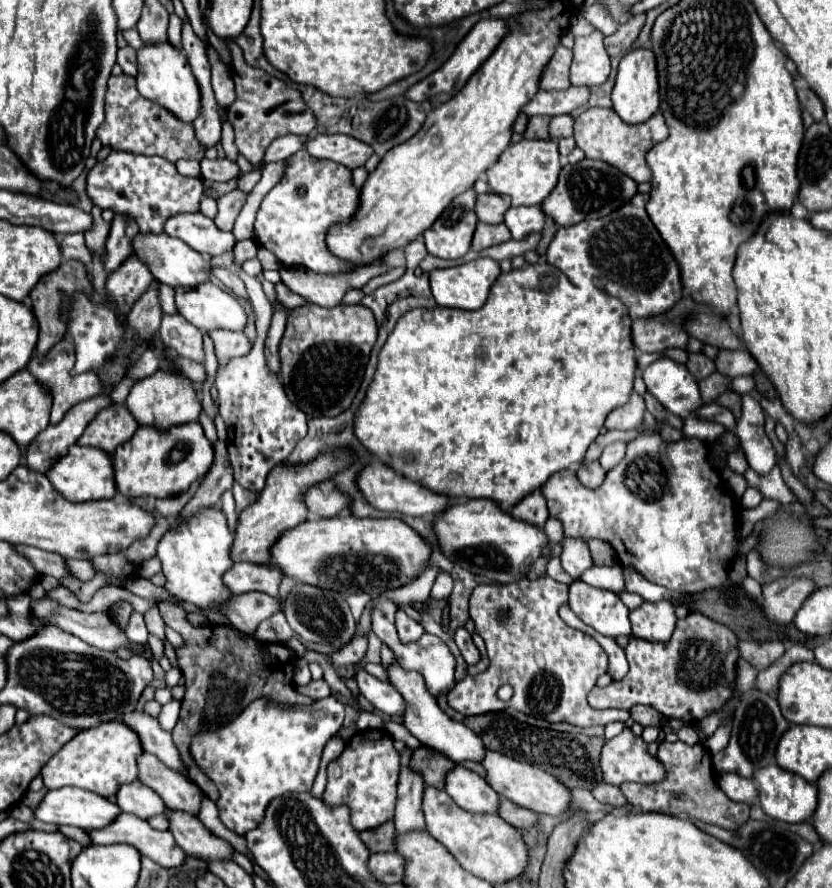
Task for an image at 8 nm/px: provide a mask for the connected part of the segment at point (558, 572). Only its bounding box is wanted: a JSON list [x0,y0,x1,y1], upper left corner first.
[546,558,574,585]

